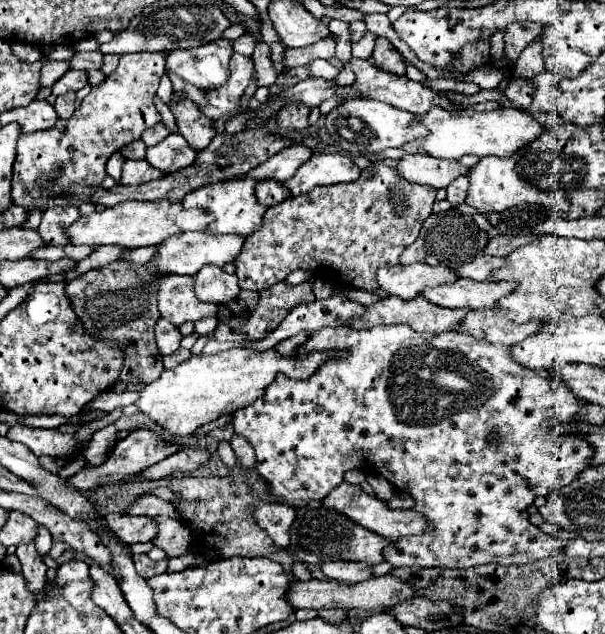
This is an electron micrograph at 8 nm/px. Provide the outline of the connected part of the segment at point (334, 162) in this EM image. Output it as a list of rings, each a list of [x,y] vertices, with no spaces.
[[[315,153],[305,165],[297,169],[297,173],[285,181],[283,185],[291,191],[291,195],[301,195],[311,191],[317,185],[335,185],[335,183],[351,183],[361,175],[359,167],[345,155],[325,155]]]

